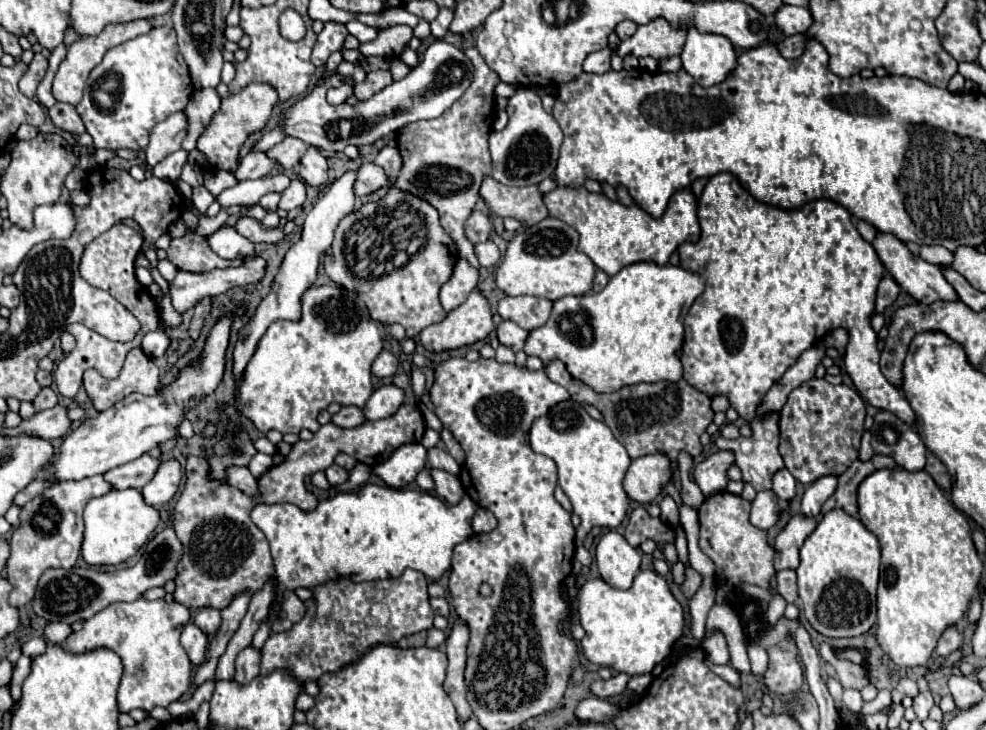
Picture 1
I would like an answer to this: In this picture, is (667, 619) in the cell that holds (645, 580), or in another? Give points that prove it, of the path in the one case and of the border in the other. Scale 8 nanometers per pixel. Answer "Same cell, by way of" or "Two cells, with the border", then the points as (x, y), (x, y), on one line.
Same cell, by way of (655, 599)

